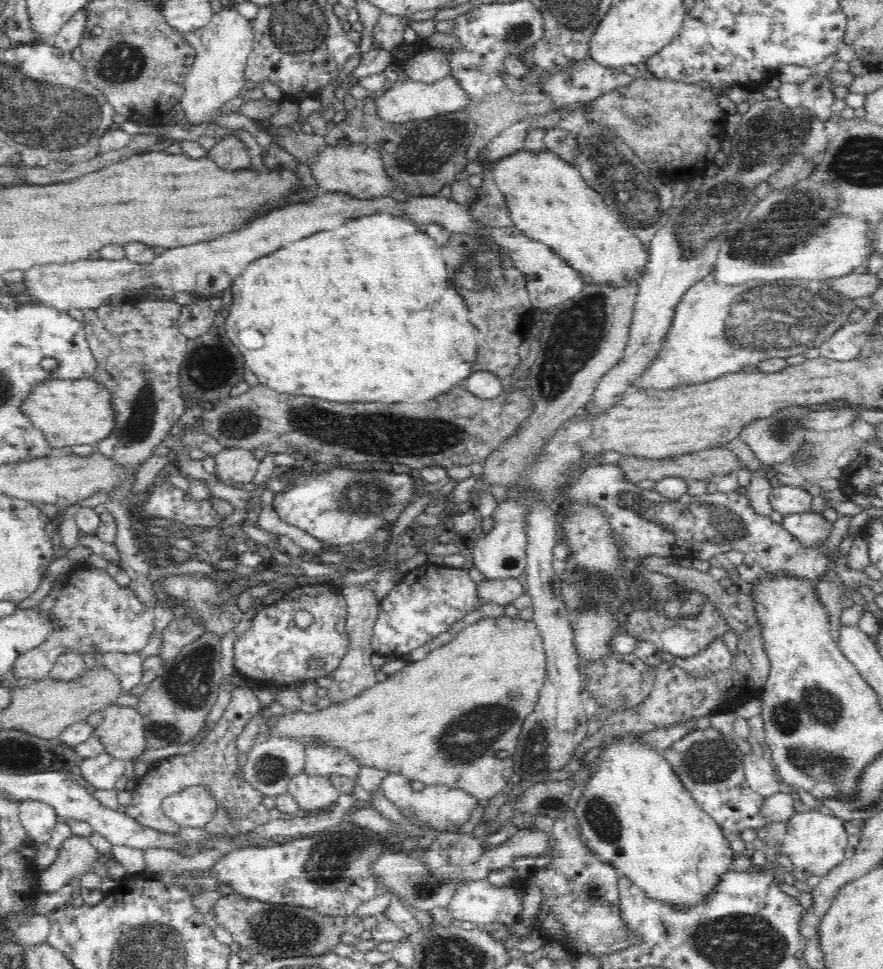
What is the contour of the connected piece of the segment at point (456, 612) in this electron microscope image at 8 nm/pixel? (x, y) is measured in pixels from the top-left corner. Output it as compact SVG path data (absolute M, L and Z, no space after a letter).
M423 563L407 575L379 602L379 622L373 644L380 656L402 658L421 648L444 632L450 632L458 622L472 612L480 612L486 599L480 598L478 582L467 569Z

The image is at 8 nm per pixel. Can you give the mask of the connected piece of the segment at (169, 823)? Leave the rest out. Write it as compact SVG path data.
M239 691L233 695L214 730L196 750L184 755L170 756L163 761L158 760L143 777L137 778L135 787L130 790L132 800L125 814L146 826L178 833L184 830L185 826L168 817L162 804L173 794L181 793L190 787L201 786L214 802L213 813L210 813L209 821L201 826L202 830L228 836L248 835L260 826L270 823L275 817L275 812L266 808L264 804L268 795L256 789L246 779L246 773L242 771L245 756L237 744L248 719L260 709L260 701L252 691Z

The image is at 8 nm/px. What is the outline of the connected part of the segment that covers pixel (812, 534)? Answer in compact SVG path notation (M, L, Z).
M811 510L785 514L781 523L808 545L815 545L820 537L828 537L832 529L832 525L821 514Z

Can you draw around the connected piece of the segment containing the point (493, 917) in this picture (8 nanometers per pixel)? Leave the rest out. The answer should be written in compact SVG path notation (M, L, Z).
M472 882L450 902L448 911L452 918L485 925L500 923L514 926L522 910L520 889L514 884L506 888L496 888L486 882Z

